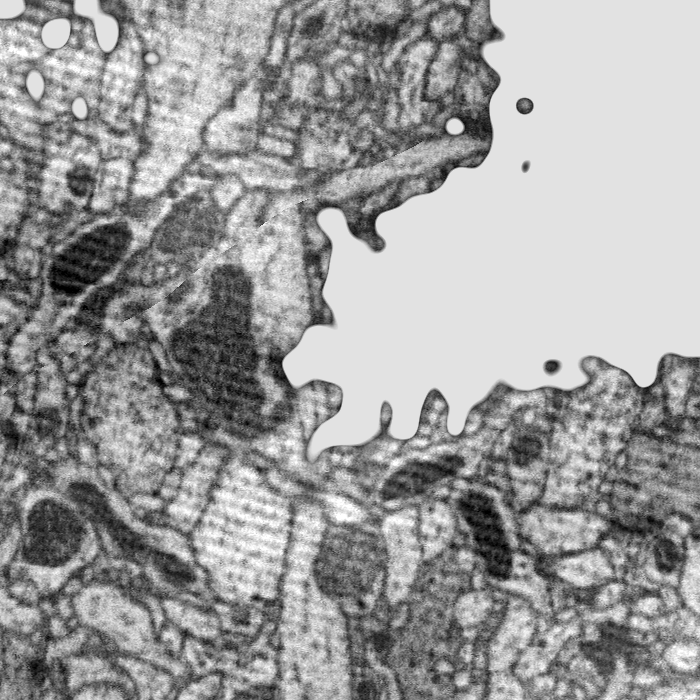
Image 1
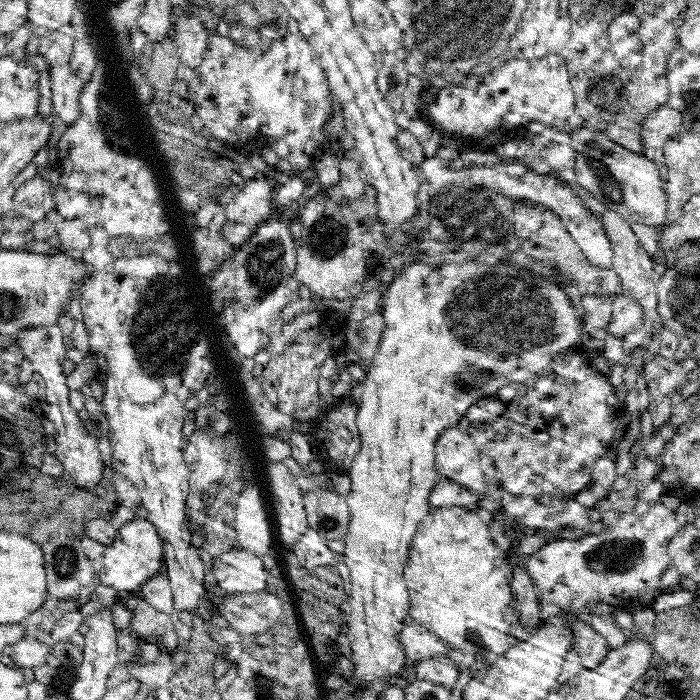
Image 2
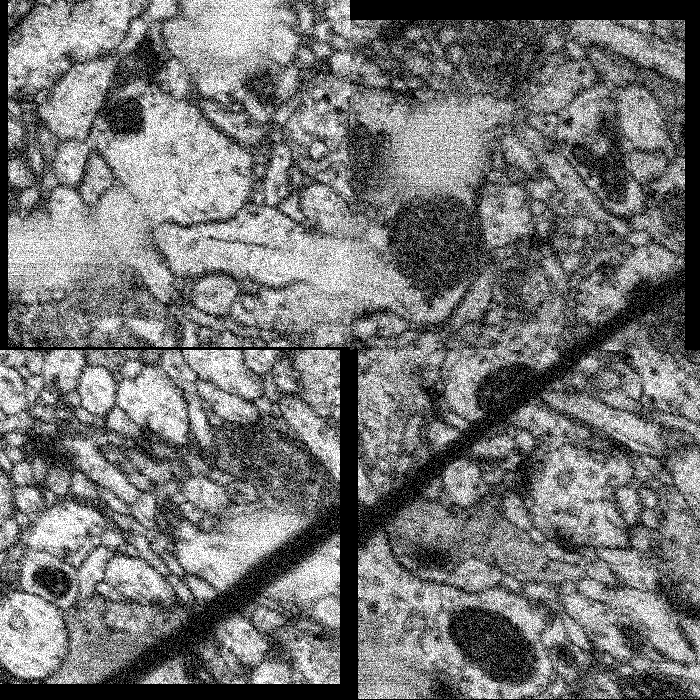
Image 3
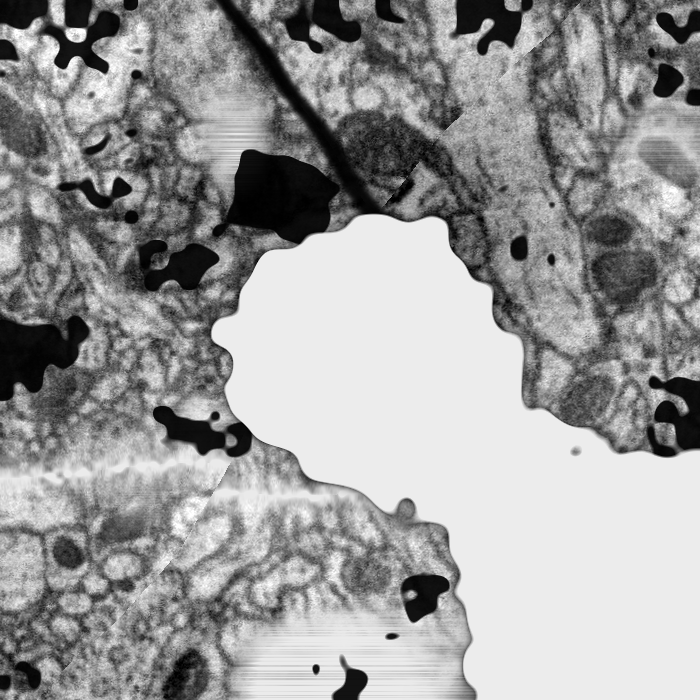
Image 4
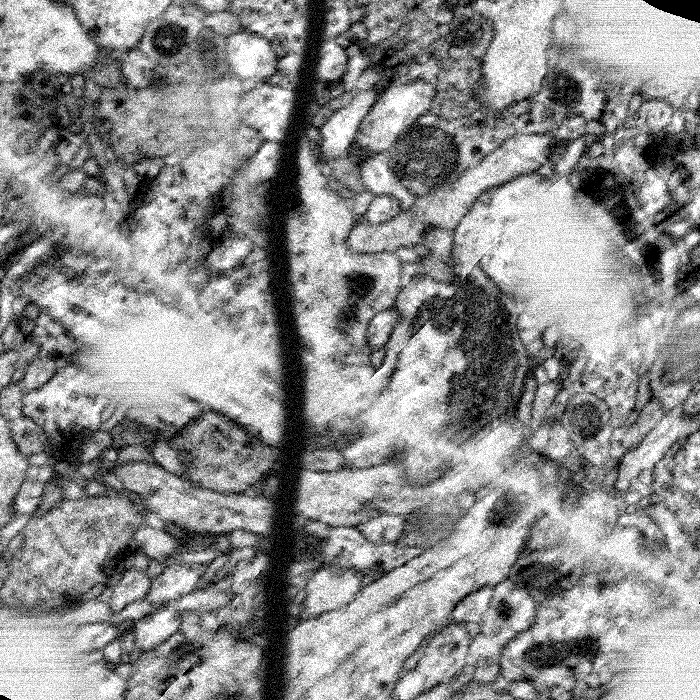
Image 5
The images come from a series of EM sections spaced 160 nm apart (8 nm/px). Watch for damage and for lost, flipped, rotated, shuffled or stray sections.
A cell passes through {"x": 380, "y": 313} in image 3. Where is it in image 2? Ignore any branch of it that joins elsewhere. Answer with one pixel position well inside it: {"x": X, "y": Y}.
{"x": 370, "y": 330}

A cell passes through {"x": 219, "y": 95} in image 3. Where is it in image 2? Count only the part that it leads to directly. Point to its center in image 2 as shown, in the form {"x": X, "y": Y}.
{"x": 591, "y": 647}

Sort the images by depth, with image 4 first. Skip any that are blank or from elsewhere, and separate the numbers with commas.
4, 5, 1, 2, 3

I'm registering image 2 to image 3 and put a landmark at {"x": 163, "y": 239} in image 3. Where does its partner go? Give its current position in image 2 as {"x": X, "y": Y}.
{"x": 378, "y": 584}

